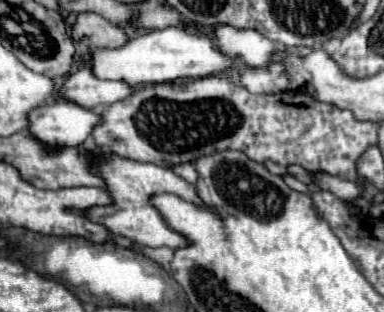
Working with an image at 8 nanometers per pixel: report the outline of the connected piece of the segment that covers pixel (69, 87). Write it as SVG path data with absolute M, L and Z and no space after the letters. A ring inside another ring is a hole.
M85 52L85 64L77 72L73 72L59 90L63 100L91 110L117 102L119 98L127 98L127 94L133 92L133 88L121 80L99 80L97 76L93 76L89 56L91 52Z

